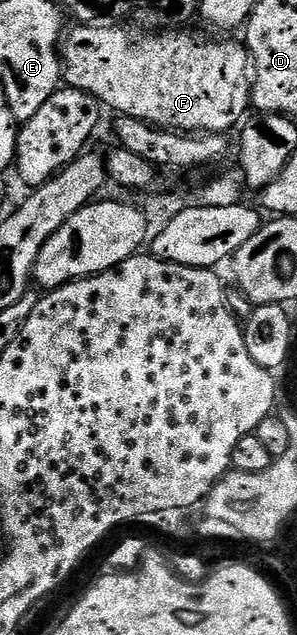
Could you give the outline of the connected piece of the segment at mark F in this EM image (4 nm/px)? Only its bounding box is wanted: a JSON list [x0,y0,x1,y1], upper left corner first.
[60,24,252,134]

